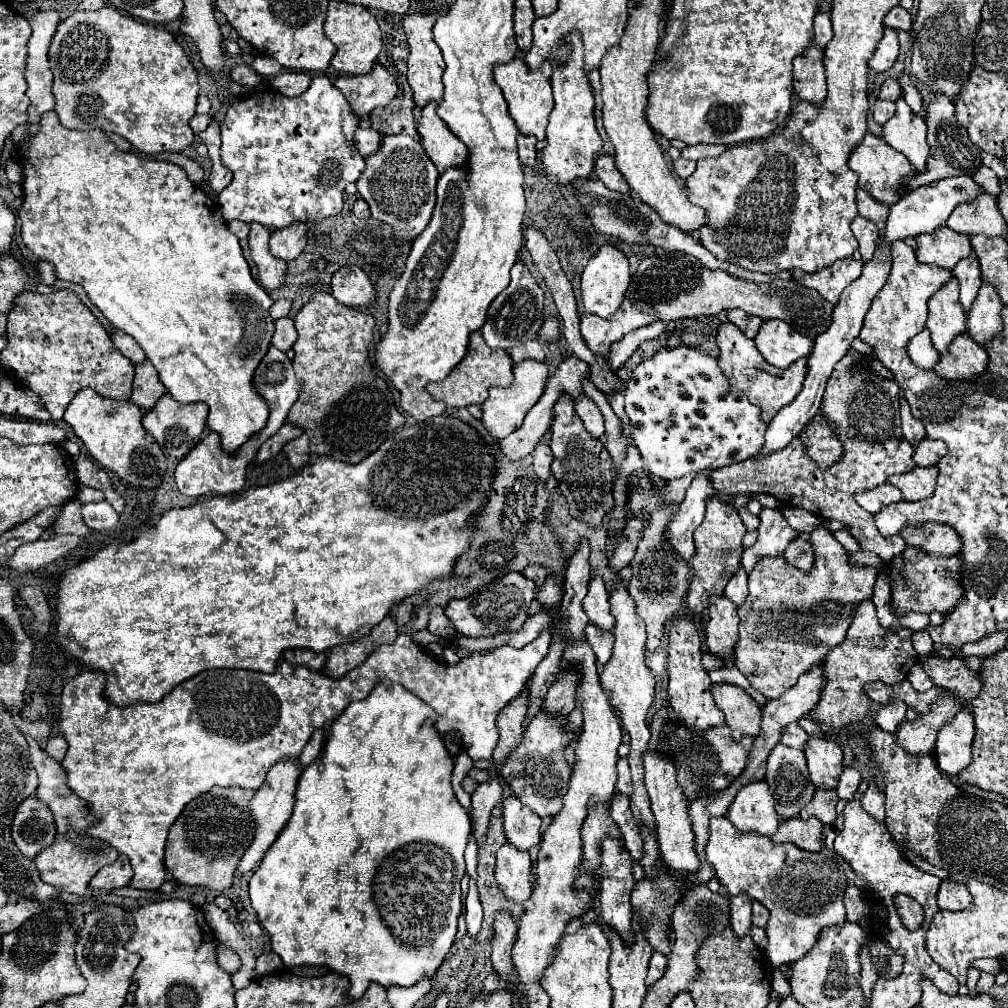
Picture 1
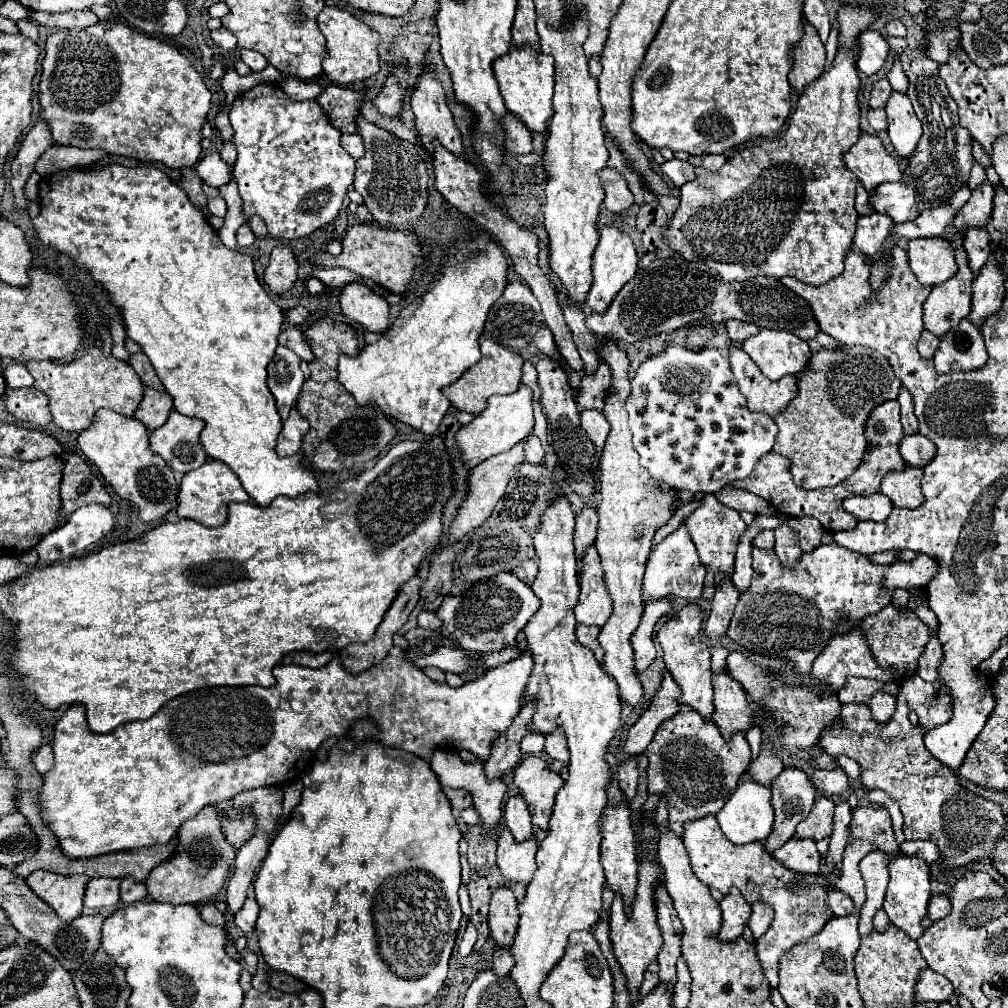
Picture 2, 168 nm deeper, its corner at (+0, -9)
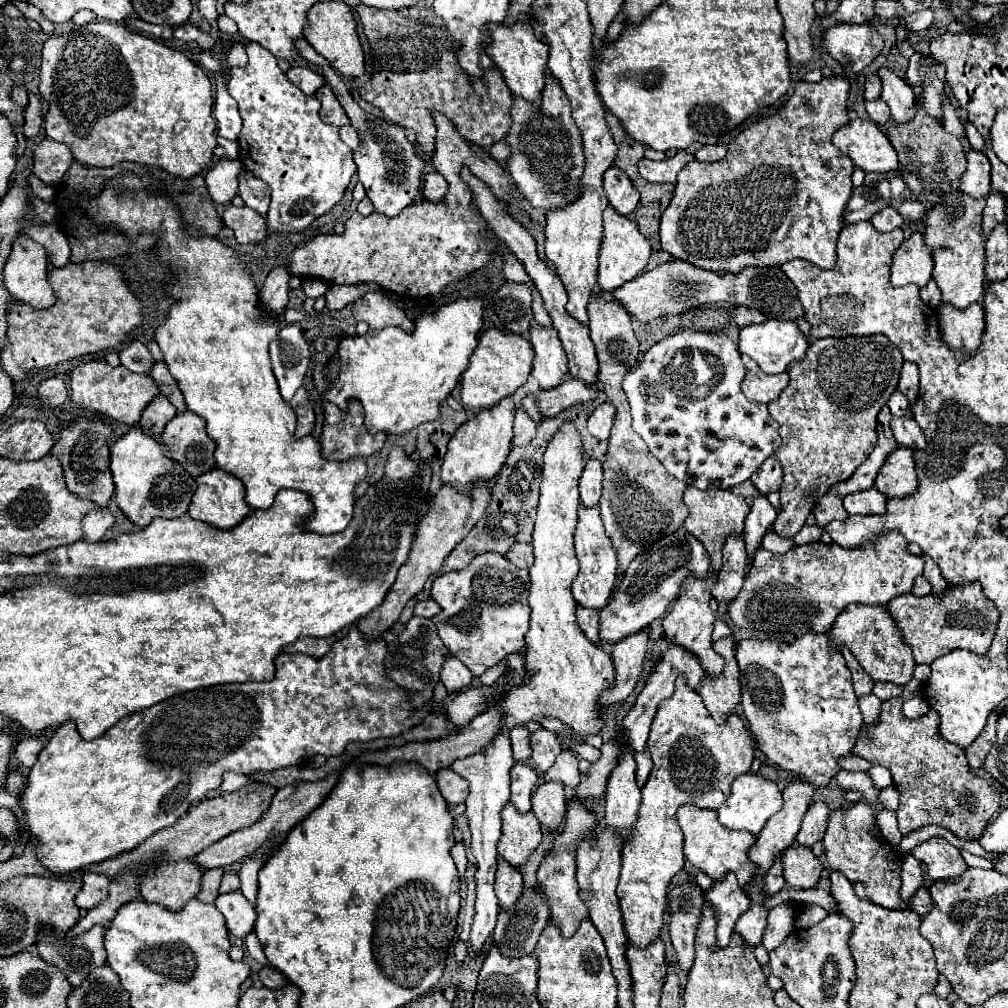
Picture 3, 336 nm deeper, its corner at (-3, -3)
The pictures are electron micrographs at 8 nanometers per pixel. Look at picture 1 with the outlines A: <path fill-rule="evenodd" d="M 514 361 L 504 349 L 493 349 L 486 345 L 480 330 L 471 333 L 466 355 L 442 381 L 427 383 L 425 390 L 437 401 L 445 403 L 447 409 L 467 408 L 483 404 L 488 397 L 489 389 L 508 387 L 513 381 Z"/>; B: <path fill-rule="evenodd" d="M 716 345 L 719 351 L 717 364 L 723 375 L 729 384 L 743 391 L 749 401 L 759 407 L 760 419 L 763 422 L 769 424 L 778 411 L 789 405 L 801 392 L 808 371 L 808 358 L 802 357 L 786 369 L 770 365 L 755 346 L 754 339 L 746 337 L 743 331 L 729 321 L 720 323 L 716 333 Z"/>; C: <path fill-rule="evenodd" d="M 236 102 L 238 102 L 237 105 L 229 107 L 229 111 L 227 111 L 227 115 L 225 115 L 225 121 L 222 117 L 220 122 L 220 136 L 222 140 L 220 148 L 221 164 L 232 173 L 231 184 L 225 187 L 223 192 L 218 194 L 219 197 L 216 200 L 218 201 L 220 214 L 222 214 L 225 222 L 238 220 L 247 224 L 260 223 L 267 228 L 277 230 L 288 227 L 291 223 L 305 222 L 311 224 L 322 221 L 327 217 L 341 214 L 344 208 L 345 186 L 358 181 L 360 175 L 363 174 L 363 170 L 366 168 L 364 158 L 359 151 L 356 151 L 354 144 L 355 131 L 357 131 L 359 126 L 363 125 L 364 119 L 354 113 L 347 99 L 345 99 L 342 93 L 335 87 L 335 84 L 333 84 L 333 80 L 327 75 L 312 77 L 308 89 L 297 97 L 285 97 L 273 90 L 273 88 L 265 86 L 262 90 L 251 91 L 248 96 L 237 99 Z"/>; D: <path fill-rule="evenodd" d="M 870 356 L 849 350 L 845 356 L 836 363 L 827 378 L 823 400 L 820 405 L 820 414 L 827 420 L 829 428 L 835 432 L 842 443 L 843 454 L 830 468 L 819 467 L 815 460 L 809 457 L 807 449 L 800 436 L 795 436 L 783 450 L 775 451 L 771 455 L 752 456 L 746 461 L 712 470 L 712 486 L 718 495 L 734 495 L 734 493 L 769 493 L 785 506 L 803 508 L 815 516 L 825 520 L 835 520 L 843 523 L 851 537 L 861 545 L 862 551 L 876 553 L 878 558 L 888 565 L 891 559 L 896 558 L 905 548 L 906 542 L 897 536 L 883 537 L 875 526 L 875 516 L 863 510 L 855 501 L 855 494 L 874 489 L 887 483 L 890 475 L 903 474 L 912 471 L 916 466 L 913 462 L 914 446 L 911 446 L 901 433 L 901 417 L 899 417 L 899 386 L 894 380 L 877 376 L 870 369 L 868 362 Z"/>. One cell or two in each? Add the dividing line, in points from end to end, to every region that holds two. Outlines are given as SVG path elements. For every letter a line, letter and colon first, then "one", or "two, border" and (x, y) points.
A: one
B: one
C: one
D: one

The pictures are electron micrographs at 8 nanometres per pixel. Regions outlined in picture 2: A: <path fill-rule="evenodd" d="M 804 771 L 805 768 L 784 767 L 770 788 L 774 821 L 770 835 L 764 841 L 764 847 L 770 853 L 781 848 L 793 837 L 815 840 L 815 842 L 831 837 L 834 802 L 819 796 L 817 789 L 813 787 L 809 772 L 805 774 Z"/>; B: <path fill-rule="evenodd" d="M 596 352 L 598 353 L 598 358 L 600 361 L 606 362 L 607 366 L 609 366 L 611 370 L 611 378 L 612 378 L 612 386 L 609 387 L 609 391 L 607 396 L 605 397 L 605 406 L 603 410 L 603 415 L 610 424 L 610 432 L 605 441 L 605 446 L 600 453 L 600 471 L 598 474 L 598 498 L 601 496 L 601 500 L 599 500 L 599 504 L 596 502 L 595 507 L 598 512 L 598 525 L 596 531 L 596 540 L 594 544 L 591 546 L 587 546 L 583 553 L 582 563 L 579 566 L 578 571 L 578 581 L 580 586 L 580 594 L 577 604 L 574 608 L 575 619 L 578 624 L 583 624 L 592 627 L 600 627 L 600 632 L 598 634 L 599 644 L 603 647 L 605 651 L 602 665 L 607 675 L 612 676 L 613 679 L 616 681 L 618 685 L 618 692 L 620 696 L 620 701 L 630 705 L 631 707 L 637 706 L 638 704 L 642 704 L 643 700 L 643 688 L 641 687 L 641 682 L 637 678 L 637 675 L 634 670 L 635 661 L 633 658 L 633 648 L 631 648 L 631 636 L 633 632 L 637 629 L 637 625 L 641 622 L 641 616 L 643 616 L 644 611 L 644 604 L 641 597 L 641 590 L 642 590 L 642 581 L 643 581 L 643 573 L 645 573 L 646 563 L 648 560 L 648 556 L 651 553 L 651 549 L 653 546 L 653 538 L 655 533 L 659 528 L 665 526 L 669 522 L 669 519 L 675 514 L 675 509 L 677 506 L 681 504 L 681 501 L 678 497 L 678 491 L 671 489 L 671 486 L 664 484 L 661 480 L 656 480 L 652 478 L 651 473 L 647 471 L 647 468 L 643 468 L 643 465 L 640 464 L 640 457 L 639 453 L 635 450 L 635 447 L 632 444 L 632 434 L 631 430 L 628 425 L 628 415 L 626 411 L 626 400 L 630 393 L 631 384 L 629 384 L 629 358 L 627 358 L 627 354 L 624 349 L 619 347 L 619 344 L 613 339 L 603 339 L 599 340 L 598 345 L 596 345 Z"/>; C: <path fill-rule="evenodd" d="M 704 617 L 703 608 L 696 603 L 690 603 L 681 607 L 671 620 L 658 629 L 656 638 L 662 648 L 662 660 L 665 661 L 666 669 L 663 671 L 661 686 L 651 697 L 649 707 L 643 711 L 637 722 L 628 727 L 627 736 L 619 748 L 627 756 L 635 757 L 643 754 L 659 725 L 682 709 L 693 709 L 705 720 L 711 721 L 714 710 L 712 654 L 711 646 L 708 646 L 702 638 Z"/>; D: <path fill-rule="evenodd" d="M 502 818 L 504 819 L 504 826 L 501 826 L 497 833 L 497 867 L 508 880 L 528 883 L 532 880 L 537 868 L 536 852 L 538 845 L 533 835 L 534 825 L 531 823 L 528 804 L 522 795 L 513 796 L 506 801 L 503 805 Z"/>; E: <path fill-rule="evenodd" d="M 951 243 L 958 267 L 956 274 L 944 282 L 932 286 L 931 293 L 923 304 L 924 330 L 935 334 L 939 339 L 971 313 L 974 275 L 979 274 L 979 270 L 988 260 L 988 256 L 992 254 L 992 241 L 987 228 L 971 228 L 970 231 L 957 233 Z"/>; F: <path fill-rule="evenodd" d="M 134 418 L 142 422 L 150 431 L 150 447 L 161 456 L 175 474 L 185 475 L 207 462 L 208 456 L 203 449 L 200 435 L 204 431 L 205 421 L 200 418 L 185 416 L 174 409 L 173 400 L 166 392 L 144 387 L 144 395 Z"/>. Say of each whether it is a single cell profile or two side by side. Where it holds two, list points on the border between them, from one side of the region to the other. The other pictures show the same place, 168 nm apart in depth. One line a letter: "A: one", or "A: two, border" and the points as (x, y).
A: two, border (818, 795), (810, 812), (796, 826), (794, 836)
B: two, border (594, 544), (602, 567), (604, 582), (611, 599), (611, 613), (600, 627)
C: two, border (665, 669), (672, 675), (678, 686), (680, 691), (678, 702), (682, 708)
D: two, border (504, 825), (518, 841), (532, 835)
E: two, border (964, 233), (962, 245), (973, 275)
F: two, border (173, 409), (160, 426), (150, 431)

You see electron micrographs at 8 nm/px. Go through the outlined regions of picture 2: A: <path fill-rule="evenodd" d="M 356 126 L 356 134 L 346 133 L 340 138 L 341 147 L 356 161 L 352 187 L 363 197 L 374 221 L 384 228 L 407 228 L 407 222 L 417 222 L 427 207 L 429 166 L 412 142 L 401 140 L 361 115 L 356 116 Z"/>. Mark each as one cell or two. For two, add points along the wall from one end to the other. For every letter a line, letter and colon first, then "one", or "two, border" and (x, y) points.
A: two, border (357, 132), (362, 139), (364, 152), (356, 161)

